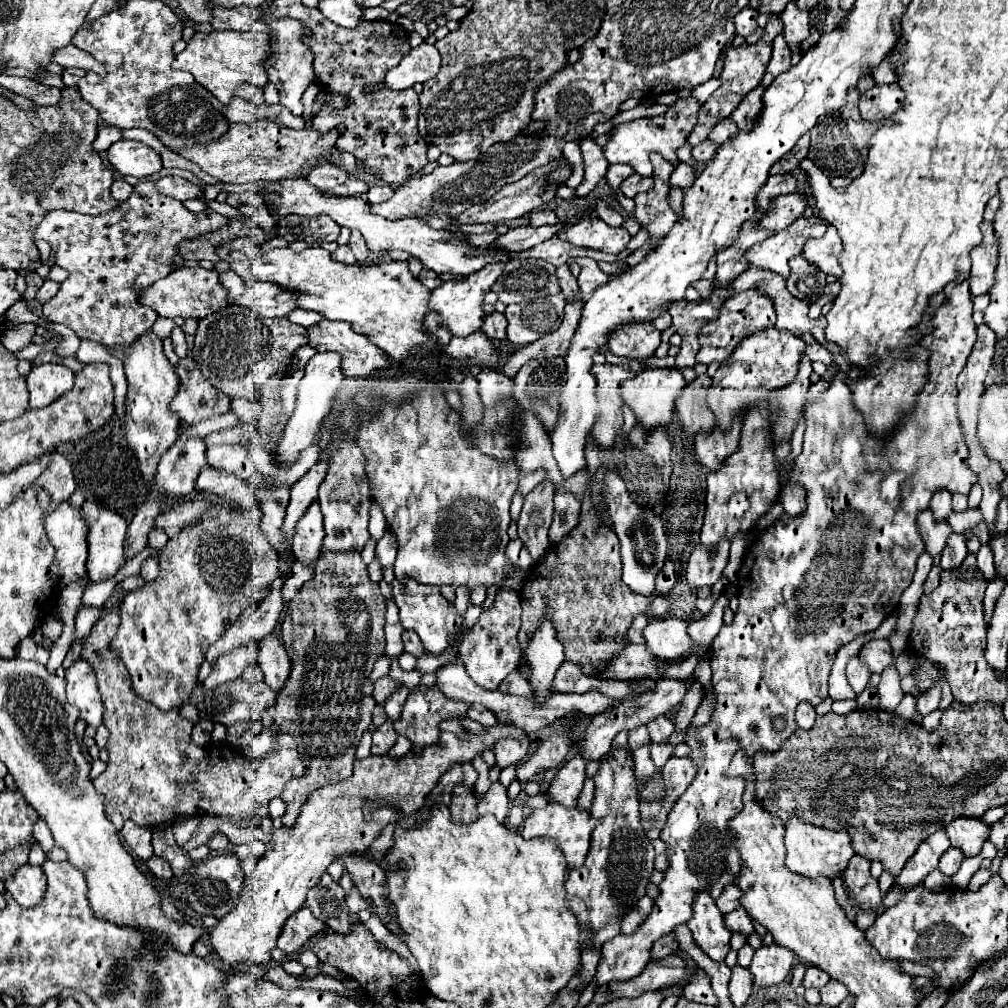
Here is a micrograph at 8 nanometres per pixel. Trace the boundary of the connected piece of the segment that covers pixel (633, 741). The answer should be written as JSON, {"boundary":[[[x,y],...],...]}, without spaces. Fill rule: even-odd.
{"boundary":[[[632,730],[630,732],[630,740],[628,740],[628,746],[634,750],[634,748],[640,748],[644,744],[650,744],[650,734],[648,730]]]}

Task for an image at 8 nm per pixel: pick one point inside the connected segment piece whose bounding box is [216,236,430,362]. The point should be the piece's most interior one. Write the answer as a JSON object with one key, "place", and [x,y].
{"place":[384,301]}

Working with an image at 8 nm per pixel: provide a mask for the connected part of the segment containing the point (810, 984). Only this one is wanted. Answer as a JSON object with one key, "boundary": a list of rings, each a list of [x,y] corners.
{"boundary":[[[808,966],[802,984],[804,984],[804,988],[822,988],[822,986],[826,986],[828,980],[830,980],[830,976],[826,976],[826,972]]]}

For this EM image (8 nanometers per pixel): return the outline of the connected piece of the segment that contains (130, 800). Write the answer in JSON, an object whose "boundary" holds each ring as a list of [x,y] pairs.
{"boundary":[[[112,608],[102,614],[100,622],[94,626],[92,634],[86,638],[86,648],[82,652],[82,658],[88,660],[96,672],[102,702],[104,702],[104,716],[102,722],[110,730],[110,742],[108,742],[108,768],[94,778],[96,792],[104,796],[104,808],[106,816],[112,820],[116,830],[122,828],[126,820],[134,820],[138,826],[170,826],[176,820],[184,816],[202,816],[202,814],[214,814],[214,816],[224,816],[224,818],[234,818],[238,820],[244,828],[260,826],[260,820],[268,816],[268,802],[276,796],[282,794],[284,786],[292,778],[304,776],[304,764],[298,756],[296,742],[290,734],[282,732],[276,738],[276,750],[266,754],[264,758],[250,760],[244,756],[238,748],[234,750],[230,744],[218,744],[218,754],[212,751],[212,745],[207,747],[196,746],[190,740],[192,734],[192,722],[182,718],[176,708],[172,710],[158,710],[154,704],[144,702],[134,690],[130,676],[126,672],[126,666],[122,660],[110,650],[110,642],[116,636],[116,630],[120,626],[120,616],[118,608]]]}

